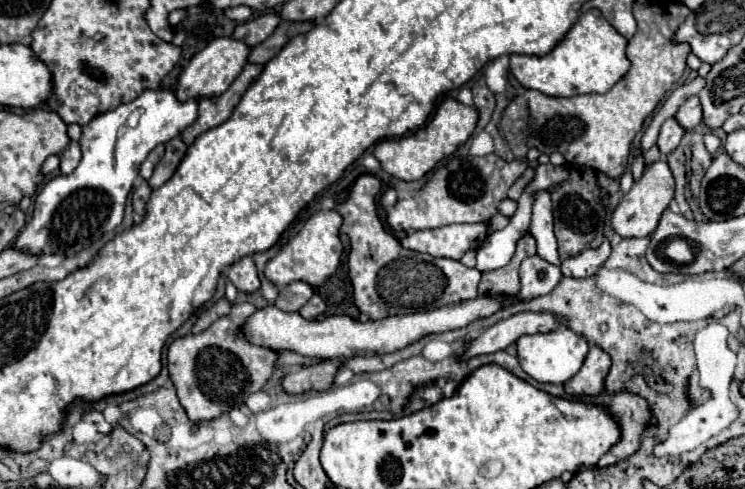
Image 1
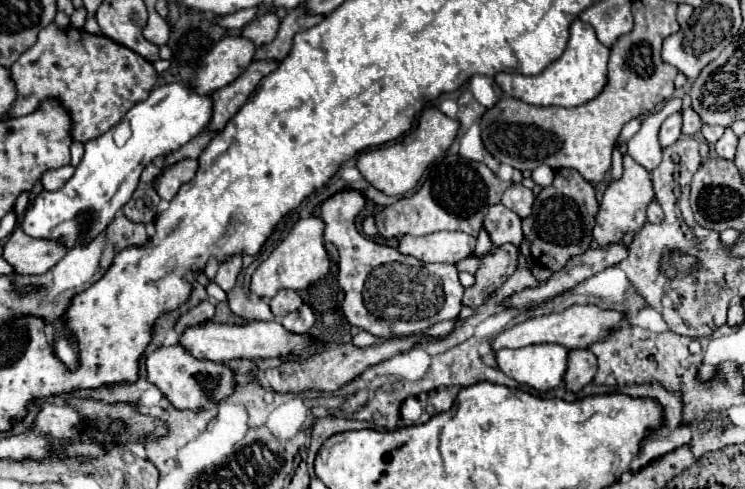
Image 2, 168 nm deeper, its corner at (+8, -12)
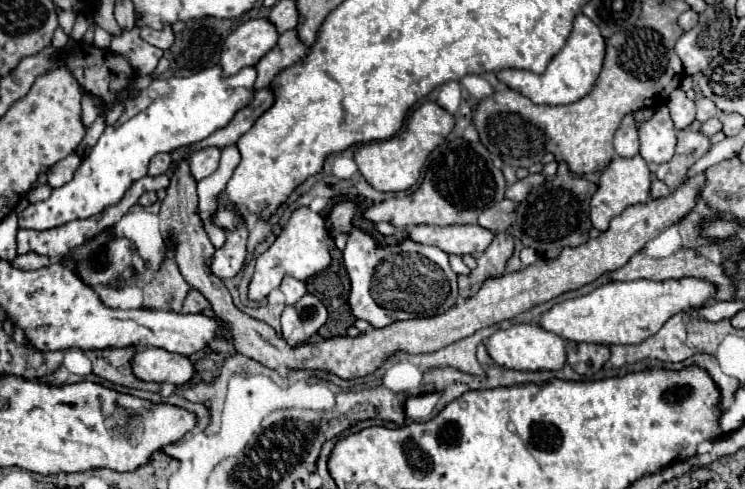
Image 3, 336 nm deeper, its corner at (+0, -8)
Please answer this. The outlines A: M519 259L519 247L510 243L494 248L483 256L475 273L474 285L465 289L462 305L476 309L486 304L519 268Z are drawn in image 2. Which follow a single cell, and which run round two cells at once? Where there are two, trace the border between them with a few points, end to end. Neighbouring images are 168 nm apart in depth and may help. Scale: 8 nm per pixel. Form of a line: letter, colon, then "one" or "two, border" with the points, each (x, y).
A: one

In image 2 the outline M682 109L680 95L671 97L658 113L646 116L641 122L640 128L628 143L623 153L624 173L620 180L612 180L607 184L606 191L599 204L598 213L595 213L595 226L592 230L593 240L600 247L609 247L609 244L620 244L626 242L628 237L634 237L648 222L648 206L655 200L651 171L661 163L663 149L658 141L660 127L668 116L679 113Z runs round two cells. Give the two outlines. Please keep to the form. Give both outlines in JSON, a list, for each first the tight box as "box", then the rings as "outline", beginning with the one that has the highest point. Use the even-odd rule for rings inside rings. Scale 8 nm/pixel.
[{"box":[625,95,681,172],"outline":[[[676,95],[666,101],[658,113],[647,115],[638,132],[625,144],[625,153],[648,172],[654,170],[661,163],[663,156],[663,149],[658,141],[660,127],[668,116],[679,113],[681,109],[681,96]]]},{"box":[592,153,655,247],"outline":[[[623,153],[624,173],[620,180],[612,180],[607,184],[606,191],[599,204],[598,213],[595,213],[595,226],[592,230],[593,240],[600,247],[609,247],[609,244],[626,242],[628,237],[634,237],[648,222],[648,206],[655,200],[651,172],[636,163],[628,153]]]}]

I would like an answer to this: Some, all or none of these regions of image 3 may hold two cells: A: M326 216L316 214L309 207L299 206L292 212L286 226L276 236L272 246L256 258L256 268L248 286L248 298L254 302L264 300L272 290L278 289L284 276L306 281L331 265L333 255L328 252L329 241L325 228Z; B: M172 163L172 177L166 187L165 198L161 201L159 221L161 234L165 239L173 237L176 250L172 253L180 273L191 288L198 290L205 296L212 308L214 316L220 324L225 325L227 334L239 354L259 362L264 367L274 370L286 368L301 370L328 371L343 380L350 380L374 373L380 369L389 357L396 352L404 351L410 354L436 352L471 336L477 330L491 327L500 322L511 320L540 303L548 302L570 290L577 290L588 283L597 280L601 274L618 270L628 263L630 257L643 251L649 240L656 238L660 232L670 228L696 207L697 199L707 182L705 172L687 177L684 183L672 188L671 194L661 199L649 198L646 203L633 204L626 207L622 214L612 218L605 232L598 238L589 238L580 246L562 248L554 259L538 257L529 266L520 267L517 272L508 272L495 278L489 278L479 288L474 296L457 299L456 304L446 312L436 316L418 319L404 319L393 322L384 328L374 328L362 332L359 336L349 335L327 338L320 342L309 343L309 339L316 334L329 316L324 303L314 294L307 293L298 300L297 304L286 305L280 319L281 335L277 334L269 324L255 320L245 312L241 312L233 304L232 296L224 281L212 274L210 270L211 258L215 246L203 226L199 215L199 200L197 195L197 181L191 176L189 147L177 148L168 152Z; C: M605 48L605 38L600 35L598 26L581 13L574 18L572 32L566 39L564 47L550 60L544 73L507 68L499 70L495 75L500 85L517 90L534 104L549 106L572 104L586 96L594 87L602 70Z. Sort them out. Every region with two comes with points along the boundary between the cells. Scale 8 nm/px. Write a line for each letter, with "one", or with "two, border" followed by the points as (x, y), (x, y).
A: one
B: two, border (281, 335), (291, 346), (305, 342), (308, 343)
C: one

